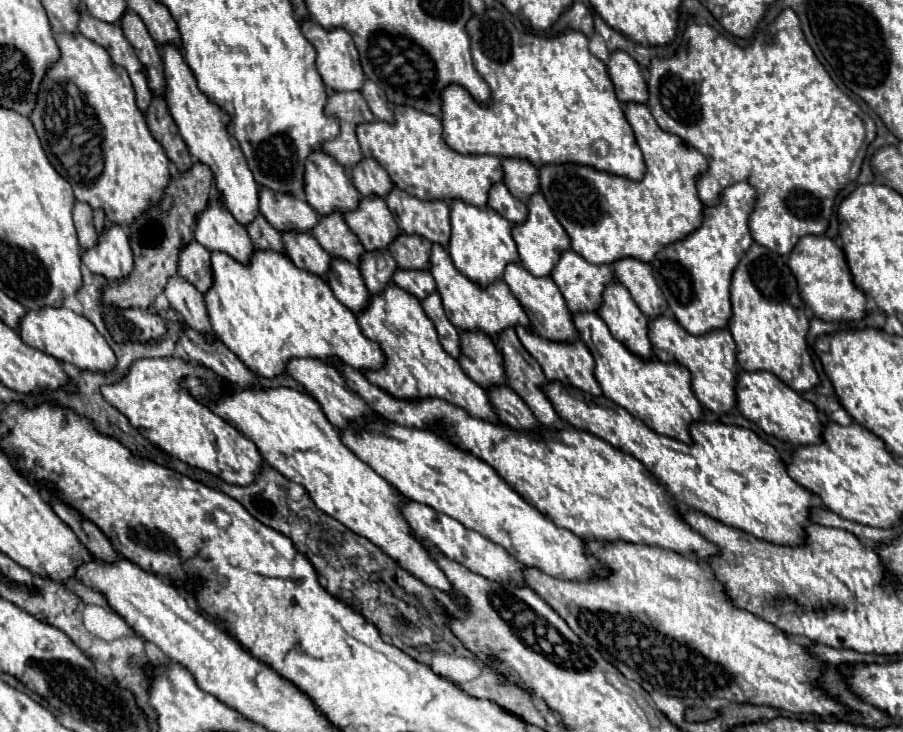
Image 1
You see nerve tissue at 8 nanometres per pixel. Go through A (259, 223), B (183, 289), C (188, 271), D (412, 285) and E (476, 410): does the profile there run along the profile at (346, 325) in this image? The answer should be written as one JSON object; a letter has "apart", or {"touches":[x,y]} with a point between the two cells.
{"A":{"touches":[270,250]},"B":{"touches":[208,316]},"C":{"touches":[212,274]},"D":"apart","E":{"touches":[375,342]}}

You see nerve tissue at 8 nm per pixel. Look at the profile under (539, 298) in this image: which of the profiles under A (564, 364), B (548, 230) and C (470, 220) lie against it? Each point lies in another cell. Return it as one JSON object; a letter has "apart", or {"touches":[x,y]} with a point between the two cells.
{"A":{"touches":[552,339]},"B":{"touches":[531,273]},"C":{"touches":[506,266]}}

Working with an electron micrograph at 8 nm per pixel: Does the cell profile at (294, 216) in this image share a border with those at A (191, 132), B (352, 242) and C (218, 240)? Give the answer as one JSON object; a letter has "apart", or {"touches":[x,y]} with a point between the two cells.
{"A":{"touches":[259,201]},"B":{"touches":[315,225]},"C":"apart"}

